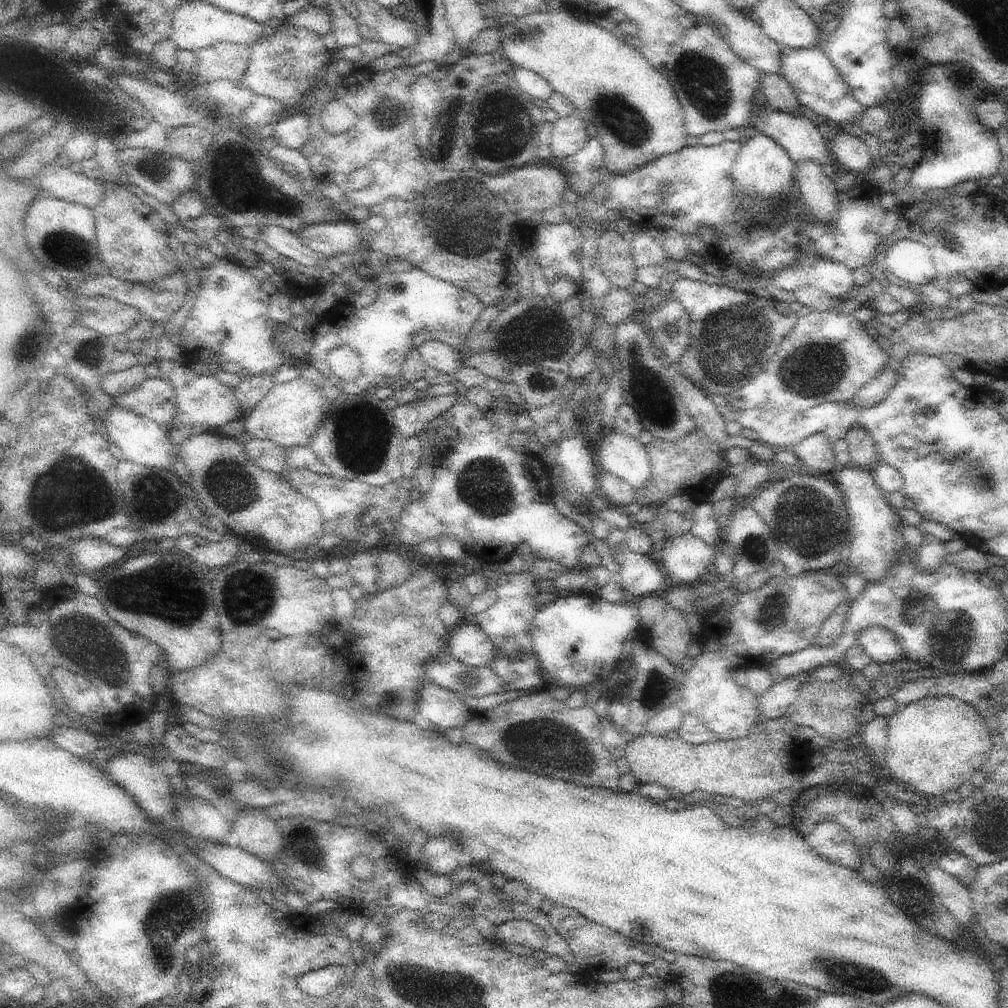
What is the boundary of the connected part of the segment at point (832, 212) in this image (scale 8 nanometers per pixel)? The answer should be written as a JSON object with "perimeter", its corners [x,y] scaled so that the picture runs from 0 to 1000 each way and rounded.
{"perimeter":[[[807,159],[793,161],[789,166],[789,176],[794,194],[801,207],[815,220],[825,220],[832,208],[832,189],[823,176],[815,170],[815,164]]]}

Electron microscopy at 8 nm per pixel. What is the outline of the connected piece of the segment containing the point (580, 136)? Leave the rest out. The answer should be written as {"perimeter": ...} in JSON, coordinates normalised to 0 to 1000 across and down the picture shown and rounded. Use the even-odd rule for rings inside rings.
{"perimeter":[[[574,115],[554,116],[549,122],[546,147],[550,157],[563,157],[575,151],[584,140],[583,125]]]}

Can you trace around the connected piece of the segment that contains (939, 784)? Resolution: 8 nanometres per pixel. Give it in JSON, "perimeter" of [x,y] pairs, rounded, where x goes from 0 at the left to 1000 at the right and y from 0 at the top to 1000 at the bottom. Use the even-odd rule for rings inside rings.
{"perimeter":[[[933,688],[932,690],[923,689],[921,691],[914,692],[911,696],[906,696],[900,699],[890,699],[889,706],[882,712],[880,716],[880,743],[878,746],[879,762],[882,762],[883,772],[887,773],[889,776],[895,776],[898,778],[904,778],[908,780],[909,784],[913,788],[921,788],[921,790],[935,790],[942,784],[952,784],[952,780],[956,776],[962,775],[964,769],[968,764],[975,764],[976,759],[981,755],[983,744],[985,743],[985,734],[983,729],[983,724],[981,720],[977,717],[977,714],[970,708],[970,705],[962,700],[957,694],[951,693],[950,691],[945,691],[942,689]]]}

